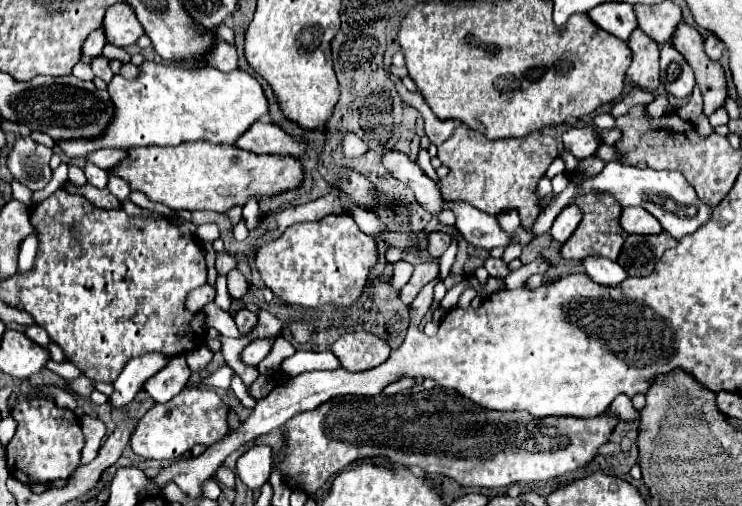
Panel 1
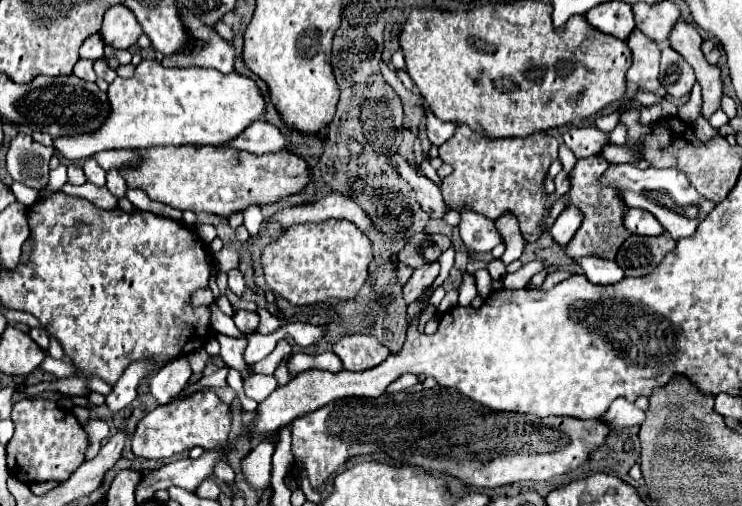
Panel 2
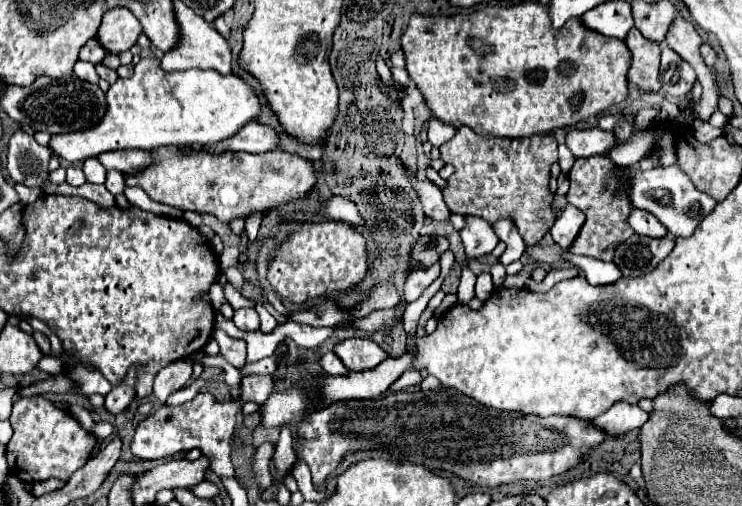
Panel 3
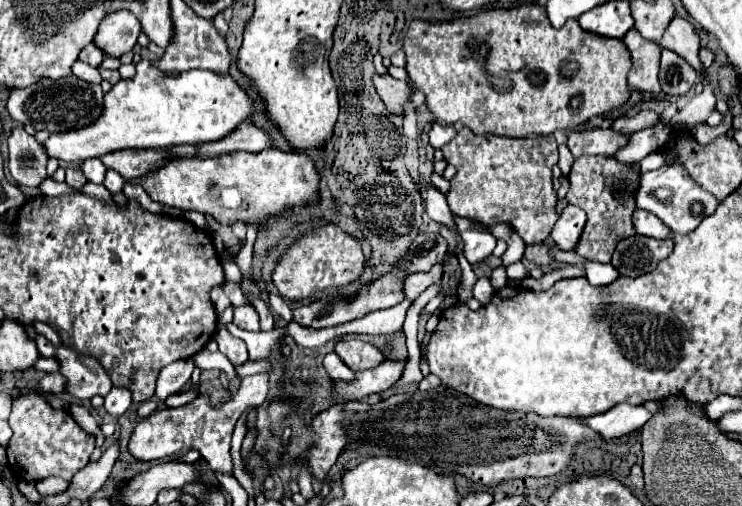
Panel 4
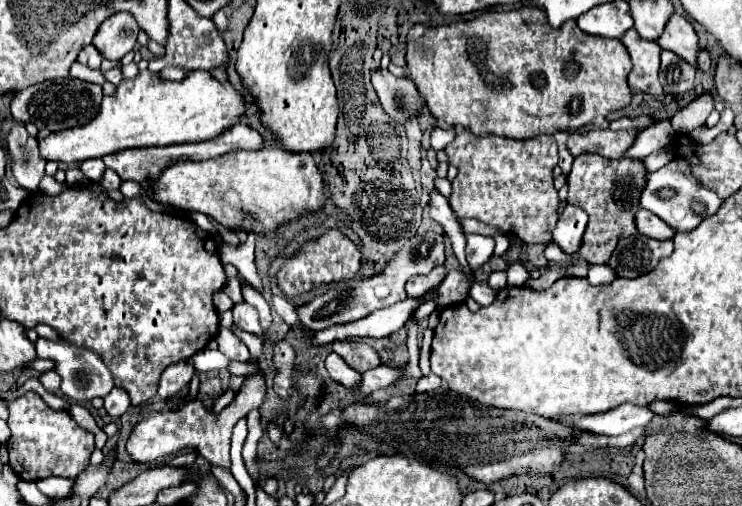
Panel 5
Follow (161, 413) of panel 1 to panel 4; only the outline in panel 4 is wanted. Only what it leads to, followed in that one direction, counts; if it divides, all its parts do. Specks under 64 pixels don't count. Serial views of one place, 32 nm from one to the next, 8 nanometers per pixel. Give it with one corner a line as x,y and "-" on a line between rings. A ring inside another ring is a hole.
254,374
242,378
242,386
238,388
236,396
226,402
224,406
214,406
210,404
208,396
196,396
192,402
180,406
180,408
164,408
152,412
148,418
138,422
134,428
130,442
128,442
128,452
142,462
158,460
158,458
168,458
176,456
178,452
188,452
190,448
196,448
200,456
210,464
212,470
220,472
232,472
232,458
230,458
230,436
234,430
234,424
238,418
244,414
248,408
258,408
268,394
268,376
266,374

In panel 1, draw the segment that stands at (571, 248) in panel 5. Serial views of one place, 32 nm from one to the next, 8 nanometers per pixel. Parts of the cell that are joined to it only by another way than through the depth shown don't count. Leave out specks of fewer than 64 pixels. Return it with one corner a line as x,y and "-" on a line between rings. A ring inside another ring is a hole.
576,204
566,206
566,208
558,214
558,218
554,220
554,224
552,224
552,230
550,230
552,238
554,238
558,244
564,244
564,240
568,240
568,236
572,236
572,232
578,228
580,220
582,220
580,208
578,208

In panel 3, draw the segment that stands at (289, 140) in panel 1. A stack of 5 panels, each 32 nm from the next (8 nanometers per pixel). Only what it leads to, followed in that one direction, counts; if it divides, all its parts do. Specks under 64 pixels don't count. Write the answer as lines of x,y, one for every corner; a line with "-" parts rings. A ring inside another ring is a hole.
248,122
232,140
224,140
224,144
214,144
214,146
204,146
206,152
228,152
228,150
244,150
252,154
262,154
268,150
276,150
280,144
276,132
268,126
262,126
258,122

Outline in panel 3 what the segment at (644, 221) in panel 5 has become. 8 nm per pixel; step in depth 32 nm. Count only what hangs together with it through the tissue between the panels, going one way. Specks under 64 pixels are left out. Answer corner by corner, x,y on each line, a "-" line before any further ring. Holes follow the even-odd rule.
632,210
628,222
630,222
632,230
636,234
642,234
642,236
664,238
668,234
668,230
664,228
664,224
660,224
660,220
656,220
650,212
644,212
644,210

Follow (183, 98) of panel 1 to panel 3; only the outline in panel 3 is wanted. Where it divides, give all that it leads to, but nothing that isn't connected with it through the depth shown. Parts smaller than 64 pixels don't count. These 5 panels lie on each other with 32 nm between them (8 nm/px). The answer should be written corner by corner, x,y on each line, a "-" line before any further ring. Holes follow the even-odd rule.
142,58
134,66
132,78
120,78
116,84
110,86
106,92
108,112
96,124
96,128
86,128
80,132
68,134
54,134
48,142
48,148
54,156
64,158
68,162
80,162
88,158
96,158
102,152
122,150
122,148
140,148
140,150
154,150
160,146
194,146
202,148
208,144
222,142
234,136
246,122
254,120
260,112
260,102
252,88
234,74
222,76
212,70
184,70
184,72
164,72
156,58

